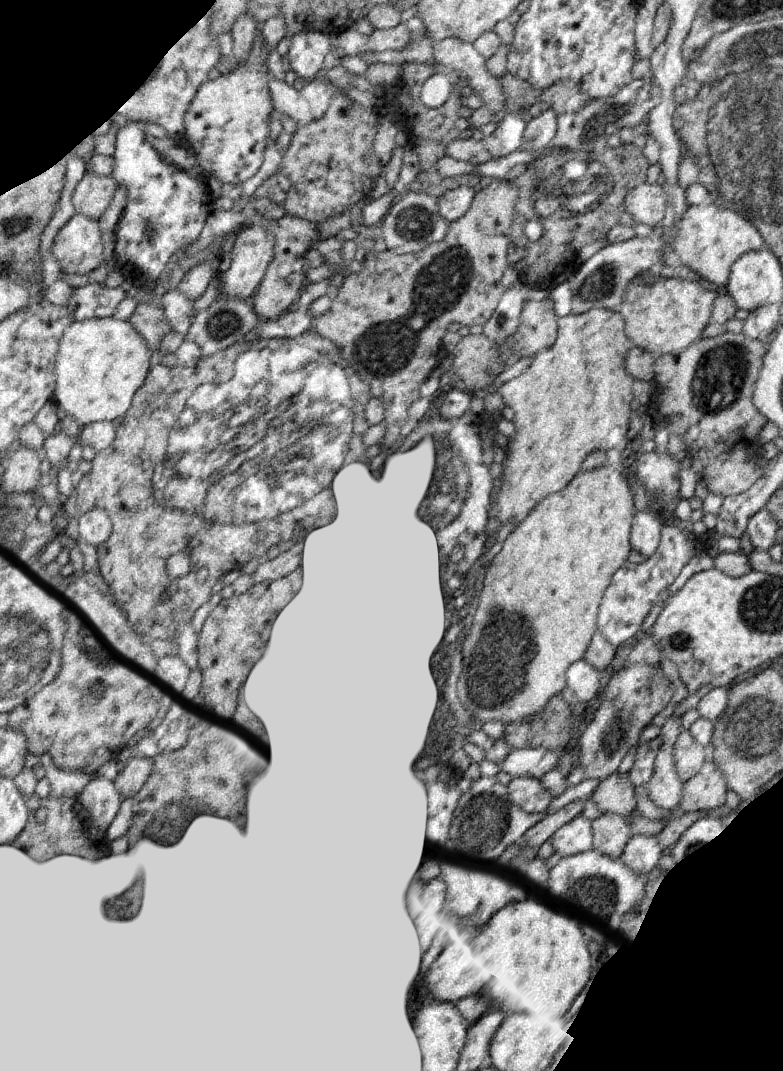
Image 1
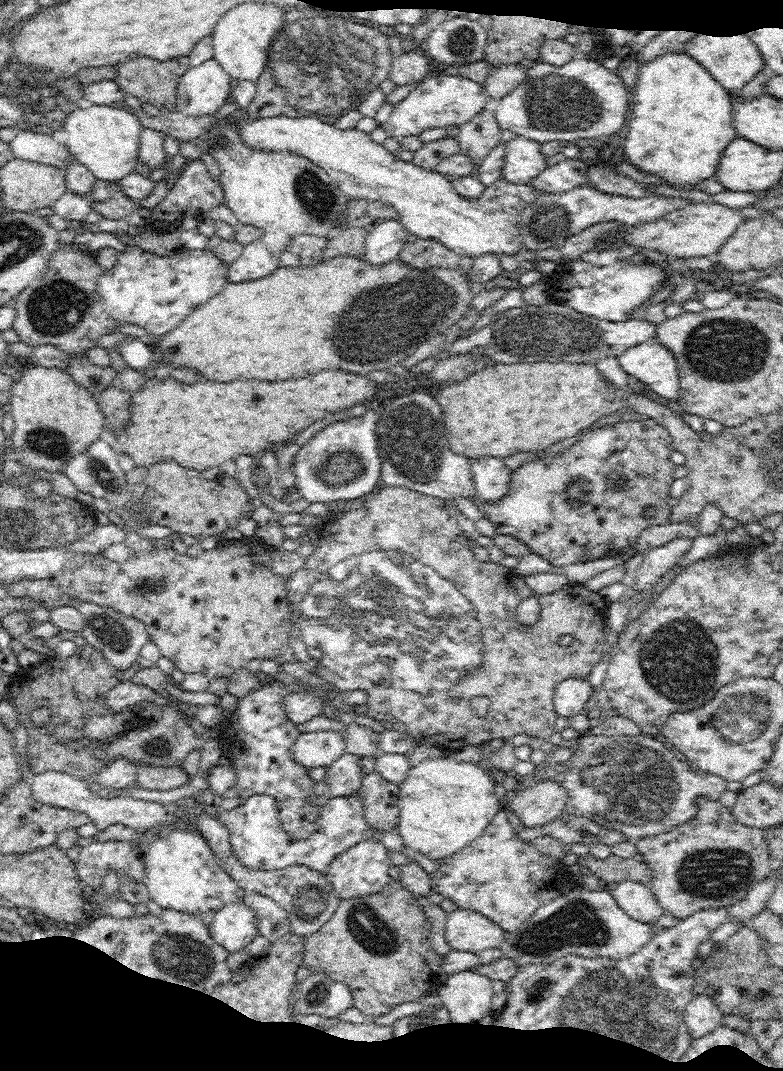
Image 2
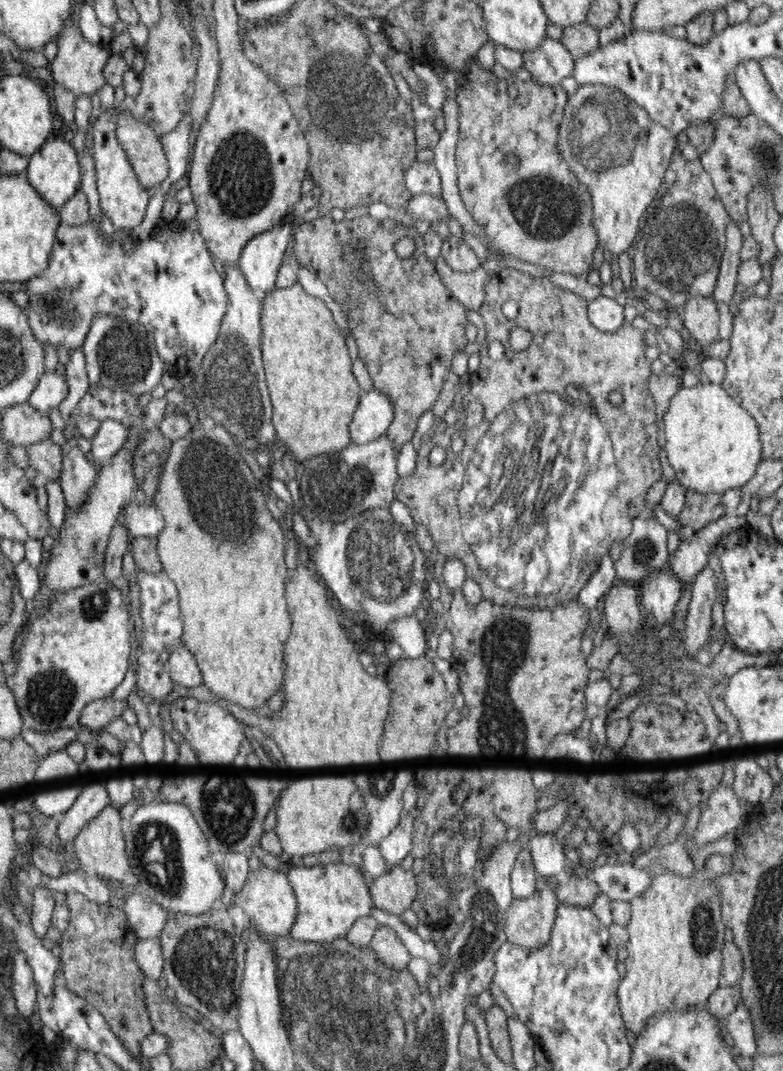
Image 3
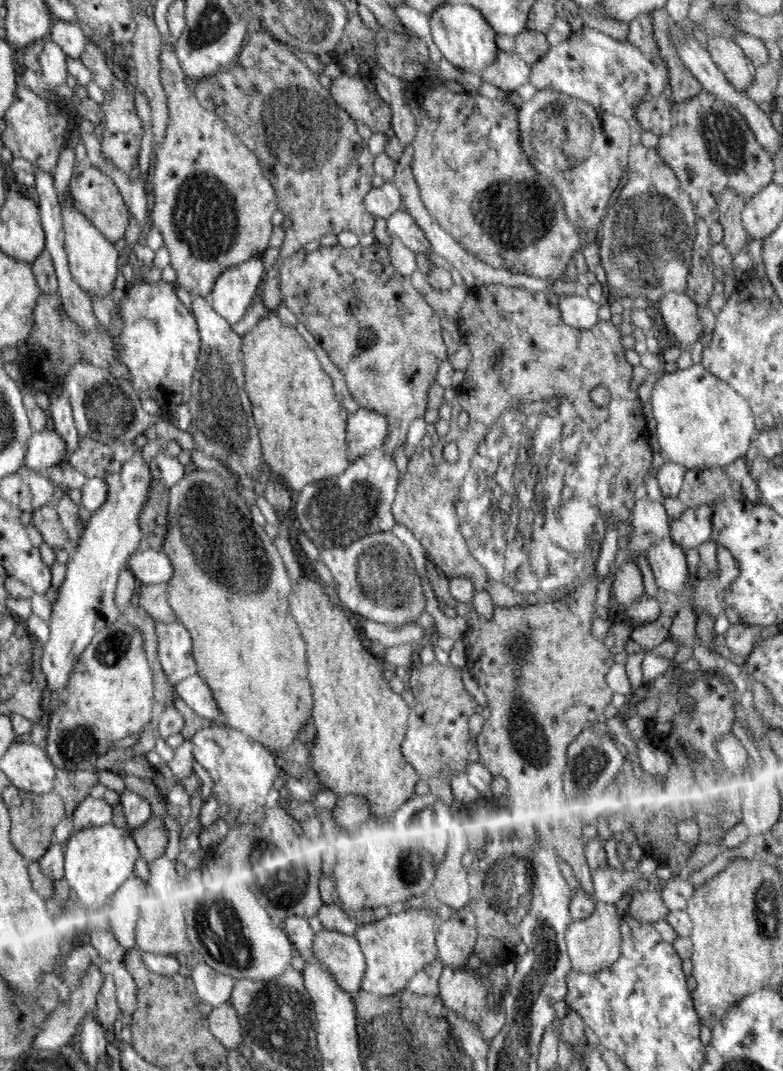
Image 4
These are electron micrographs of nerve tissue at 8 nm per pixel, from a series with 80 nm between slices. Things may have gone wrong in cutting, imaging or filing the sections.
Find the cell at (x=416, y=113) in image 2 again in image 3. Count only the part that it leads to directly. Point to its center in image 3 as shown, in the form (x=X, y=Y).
(x=15, y=491)

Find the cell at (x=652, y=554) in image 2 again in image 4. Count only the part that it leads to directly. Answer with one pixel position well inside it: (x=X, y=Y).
(x=401, y=225)

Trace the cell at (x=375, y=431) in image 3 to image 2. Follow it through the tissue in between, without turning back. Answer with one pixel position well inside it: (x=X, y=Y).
(x=490, y=478)

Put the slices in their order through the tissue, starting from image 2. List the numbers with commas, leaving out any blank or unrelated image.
2, 4, 3, 1

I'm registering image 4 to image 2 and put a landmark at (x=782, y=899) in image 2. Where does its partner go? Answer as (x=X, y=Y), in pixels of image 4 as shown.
(x=737, y=70)

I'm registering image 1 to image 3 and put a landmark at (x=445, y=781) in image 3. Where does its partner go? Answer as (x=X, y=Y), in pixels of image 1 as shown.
(x=544, y=248)

